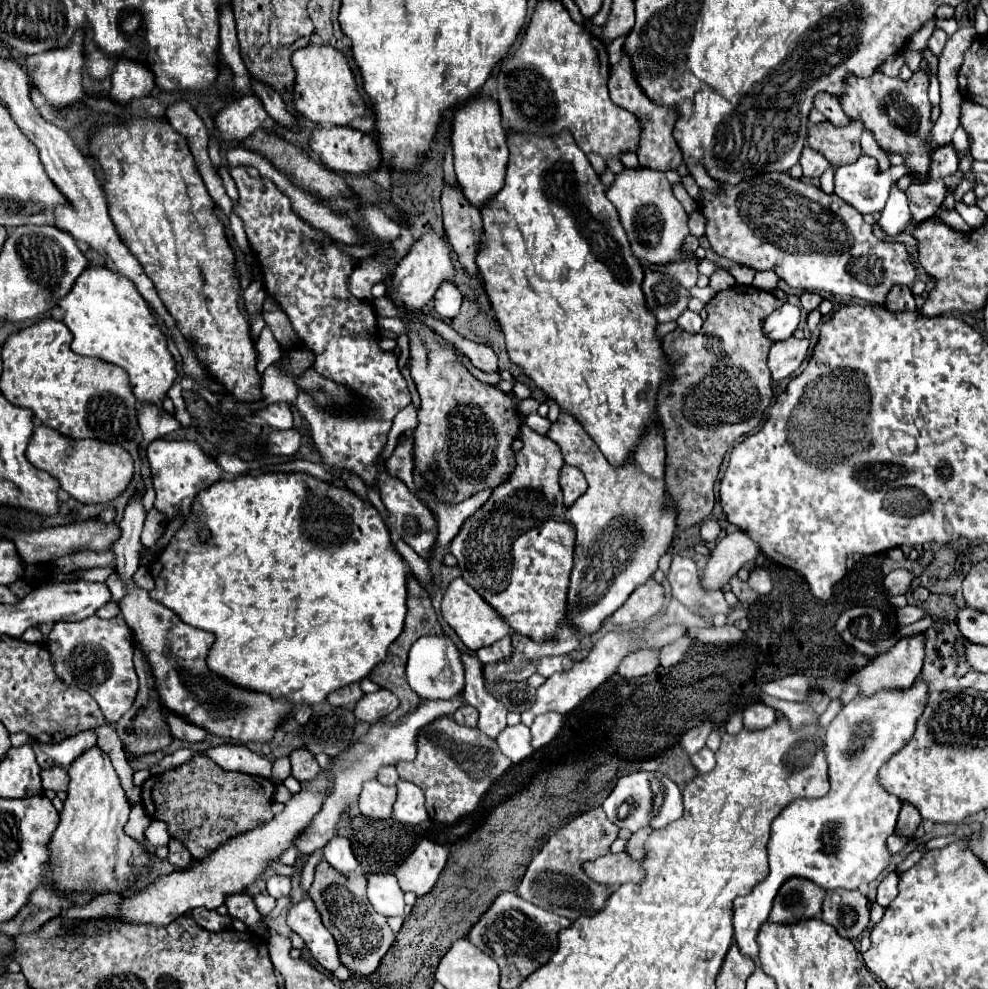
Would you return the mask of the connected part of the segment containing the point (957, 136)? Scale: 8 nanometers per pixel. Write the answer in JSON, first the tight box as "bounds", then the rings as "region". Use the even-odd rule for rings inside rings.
{"bounds":[951,126,969,152],"region":[[[961,126],[955,130],[951,144],[955,146],[955,150],[957,150],[957,152],[963,152],[963,150],[967,150],[967,148],[969,148],[969,140],[967,140],[967,134],[965,134],[965,130],[961,130]]]}

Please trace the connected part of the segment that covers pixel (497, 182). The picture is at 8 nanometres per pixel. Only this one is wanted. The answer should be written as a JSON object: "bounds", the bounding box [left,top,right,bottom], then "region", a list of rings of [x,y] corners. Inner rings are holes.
{"bounds":[451,96,509,210],"region":[[[477,96],[455,112],[453,136],[451,136],[455,174],[465,200],[477,210],[483,210],[505,184],[505,172],[509,160],[509,146],[505,136],[507,134],[501,128],[499,106],[493,100],[483,100],[481,96]]]}

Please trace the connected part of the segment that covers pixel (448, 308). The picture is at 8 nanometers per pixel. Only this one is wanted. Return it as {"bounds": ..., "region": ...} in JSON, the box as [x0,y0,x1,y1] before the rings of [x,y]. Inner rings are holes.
{"bounds":[435,282,463,318],"region":[[[451,282],[445,286],[441,286],[441,290],[437,290],[435,294],[435,310],[443,316],[443,318],[455,318],[459,314],[459,306],[461,306],[463,294],[457,290],[457,286],[453,286]]]}

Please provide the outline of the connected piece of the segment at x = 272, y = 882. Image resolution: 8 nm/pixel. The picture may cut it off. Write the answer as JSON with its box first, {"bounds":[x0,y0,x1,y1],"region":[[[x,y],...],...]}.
{"bounds":[267,876,291,898],"region":[[[271,876],[267,880],[267,892],[273,898],[289,896],[289,892],[291,892],[291,878],[287,878],[287,876]]]}

